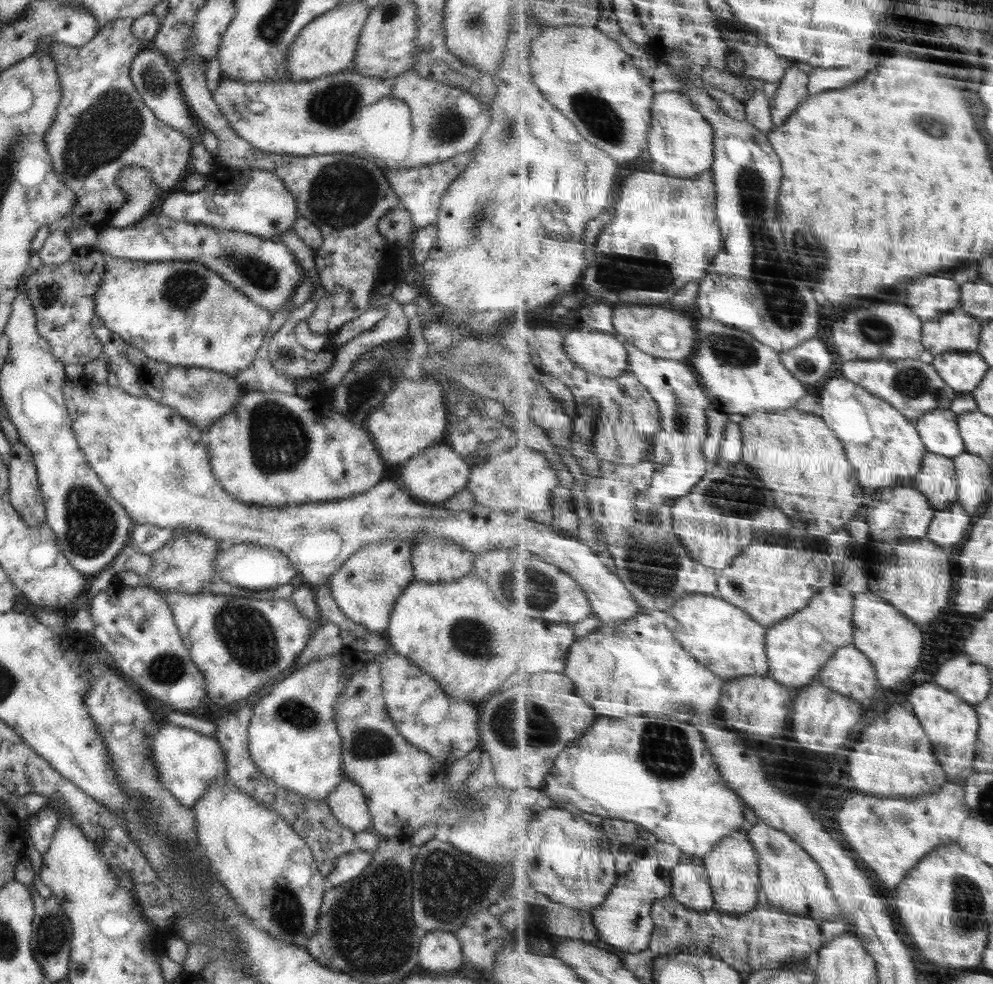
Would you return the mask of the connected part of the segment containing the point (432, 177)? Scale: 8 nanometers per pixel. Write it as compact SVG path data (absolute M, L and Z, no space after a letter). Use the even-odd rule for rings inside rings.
M474 151L462 153L441 163L424 165L421 167L412 167L409 169L389 169L381 166L384 176L398 195L399 204L408 210L416 229L424 228L428 225L435 225L438 220L438 211L440 210L440 201L446 189L458 178L461 172L467 169L467 164L475 156Z

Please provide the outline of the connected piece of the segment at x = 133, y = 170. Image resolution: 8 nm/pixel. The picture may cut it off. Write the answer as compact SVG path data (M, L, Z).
M122 167L117 185L125 194L123 205L111 216L109 226L124 228L142 220L162 199L159 188L140 167Z

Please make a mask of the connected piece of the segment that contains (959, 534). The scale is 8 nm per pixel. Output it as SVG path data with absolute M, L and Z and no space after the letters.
M959 504L956 508L937 512L926 538L942 547L956 546L966 538L968 530L971 530L970 526L972 526L972 515Z

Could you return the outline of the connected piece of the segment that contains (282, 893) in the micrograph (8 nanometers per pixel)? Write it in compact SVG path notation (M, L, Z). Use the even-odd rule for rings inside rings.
M214 783L192 806L195 814L196 836L212 874L225 886L235 900L239 912L261 931L287 945L303 947L314 934L318 913L324 896L324 878L305 840L274 811L252 800L238 787Z

